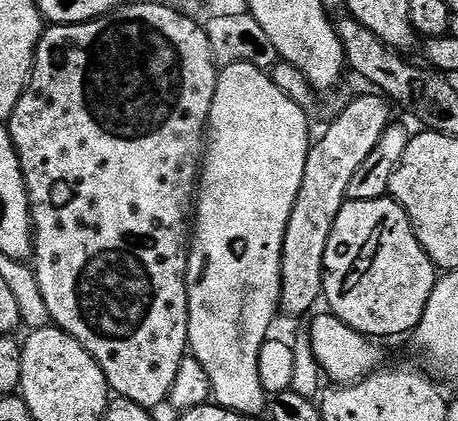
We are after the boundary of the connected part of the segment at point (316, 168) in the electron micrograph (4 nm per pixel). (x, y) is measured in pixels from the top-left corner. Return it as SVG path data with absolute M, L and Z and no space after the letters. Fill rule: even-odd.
M382 94L359 95L331 124L323 136L316 138L311 144L311 152L305 161L305 177L301 177L301 189L297 193L297 201L293 205L293 213L289 213L289 225L285 229L285 245L282 253L282 291L280 308L284 314L301 315L313 308L322 298L323 263L325 245L329 245L329 233L333 229L333 221L337 221L337 213L341 213L344 203L348 202L347 190L353 173L369 153L373 153L377 141L385 133L385 129L393 122L393 107Z

